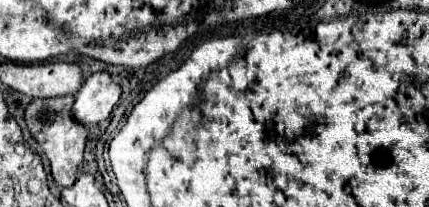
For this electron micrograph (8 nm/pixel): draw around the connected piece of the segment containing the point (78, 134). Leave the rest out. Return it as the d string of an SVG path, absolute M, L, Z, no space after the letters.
M72 96L44 100L36 98L26 108L26 126L42 146L44 154L48 156L50 174L58 186L72 186L76 182L76 172L78 166L82 164L82 154L88 136L88 130L82 124L76 124L76 120L72 118L72 104L74 104Z

